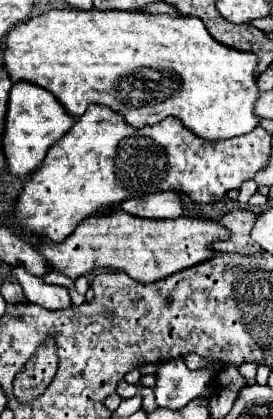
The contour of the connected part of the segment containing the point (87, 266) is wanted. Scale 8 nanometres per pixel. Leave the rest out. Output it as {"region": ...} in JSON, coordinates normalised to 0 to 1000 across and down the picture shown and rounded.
{"region":[[[418,501],[403,511],[352,511],[300,525],[278,549],[220,582],[154,573],[125,592],[168,616],[190,644],[227,649],[264,668],[366,640],[418,640],[462,649],[520,678],[542,678],[762,621],[777,611],[777,578],[821,568],[835,568],[828,544],[777,525],[681,516],[630,525],[542,525]]]}

